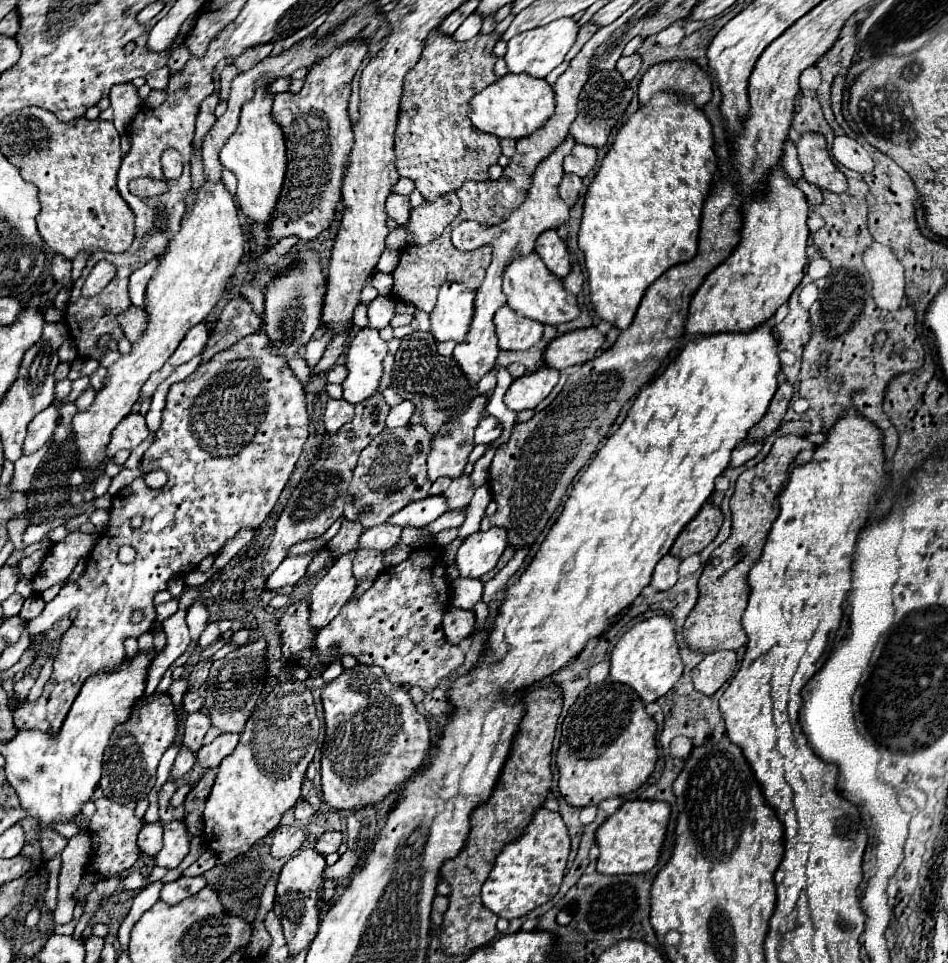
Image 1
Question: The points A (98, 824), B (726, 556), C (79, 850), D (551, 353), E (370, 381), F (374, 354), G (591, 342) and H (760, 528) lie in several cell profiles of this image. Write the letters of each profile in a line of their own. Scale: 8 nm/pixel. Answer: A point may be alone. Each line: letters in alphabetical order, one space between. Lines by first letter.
A
B H
C
D G
E F

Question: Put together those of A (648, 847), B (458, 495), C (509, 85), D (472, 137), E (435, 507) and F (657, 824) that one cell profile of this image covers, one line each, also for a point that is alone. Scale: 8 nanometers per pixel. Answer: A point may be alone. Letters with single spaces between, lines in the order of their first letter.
A F
B
C
D
E

